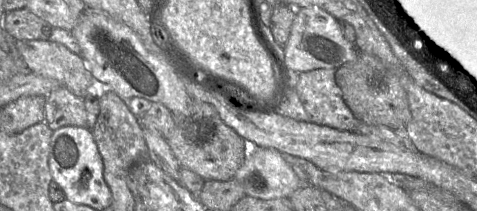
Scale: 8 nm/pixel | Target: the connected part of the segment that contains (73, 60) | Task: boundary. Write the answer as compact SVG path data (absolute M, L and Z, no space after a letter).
M16 40L16 47L26 67L34 74L57 81L61 87L68 89L79 98L87 96L100 97L106 88L104 84L93 78L81 55L76 55L64 45L52 41Z

